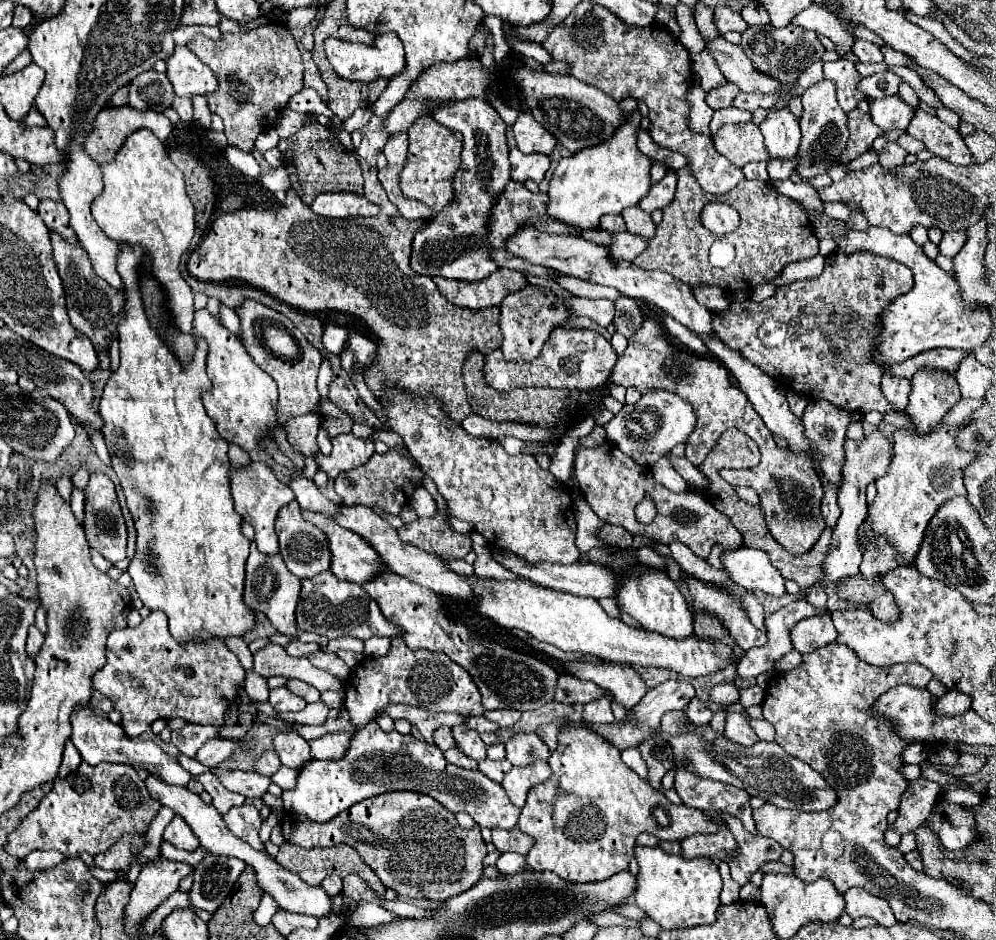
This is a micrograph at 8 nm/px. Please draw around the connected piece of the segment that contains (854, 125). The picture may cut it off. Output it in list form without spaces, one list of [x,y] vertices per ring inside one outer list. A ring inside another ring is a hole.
[[[854,109],[848,115],[848,125],[850,125],[850,139],[848,139],[844,153],[840,155],[840,163],[848,163],[856,159],[858,155],[870,151],[874,139],[882,135],[882,129],[872,123],[870,115],[860,113],[858,109]]]

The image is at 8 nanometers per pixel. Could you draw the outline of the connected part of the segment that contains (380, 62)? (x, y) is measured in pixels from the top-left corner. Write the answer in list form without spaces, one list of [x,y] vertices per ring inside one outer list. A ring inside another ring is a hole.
[[[386,33],[386,35],[378,35],[374,45],[360,45],[360,43],[348,43],[348,41],[340,41],[334,37],[326,39],[326,55],[330,65],[334,67],[334,71],[348,79],[348,81],[374,81],[378,77],[384,79],[392,79],[396,75],[400,75],[406,69],[406,59],[404,59],[404,47],[402,41],[398,39],[398,35],[394,33]]]

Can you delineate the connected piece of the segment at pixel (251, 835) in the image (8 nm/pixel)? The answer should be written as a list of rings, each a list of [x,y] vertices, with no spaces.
[[[254,805],[232,807],[230,813],[226,813],[226,825],[238,839],[250,843],[258,851],[264,851],[264,843],[258,837],[262,821]]]

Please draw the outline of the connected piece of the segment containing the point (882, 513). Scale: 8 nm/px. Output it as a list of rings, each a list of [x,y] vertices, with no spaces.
[[[940,427],[930,435],[918,435],[898,429],[894,433],[894,455],[888,467],[888,475],[876,479],[876,497],[868,503],[868,515],[864,523],[874,535],[882,535],[898,551],[898,565],[914,565],[920,549],[924,529],[936,509],[954,495],[966,495],[962,483],[962,469],[974,461],[976,455],[960,451],[954,445],[954,433],[958,427]]]

